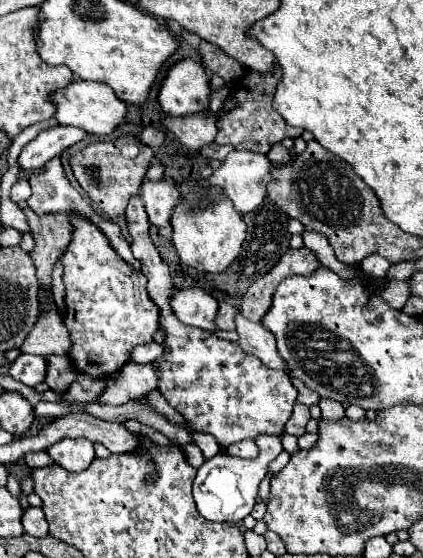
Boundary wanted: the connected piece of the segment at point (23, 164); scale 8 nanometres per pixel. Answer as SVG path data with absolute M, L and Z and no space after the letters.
M55 126L39 132L35 140L31 140L19 154L17 164L21 170L39 170L45 166L51 158L59 156L65 148L77 144L87 134L77 128L69 126Z

